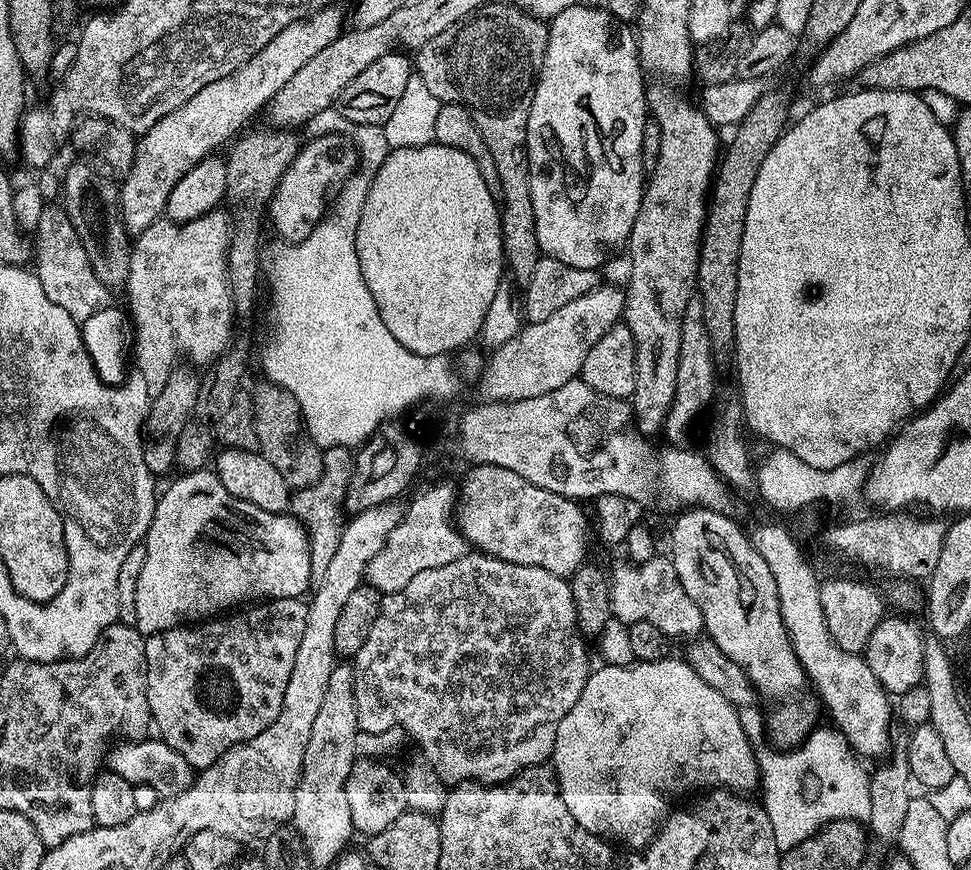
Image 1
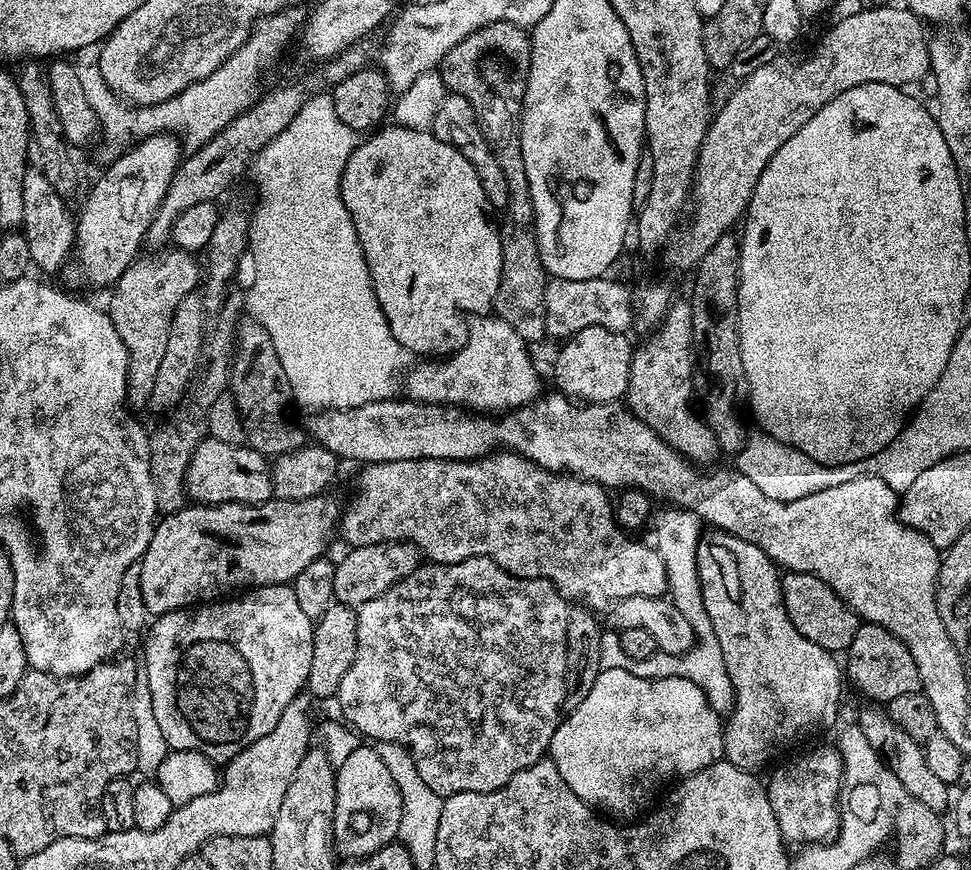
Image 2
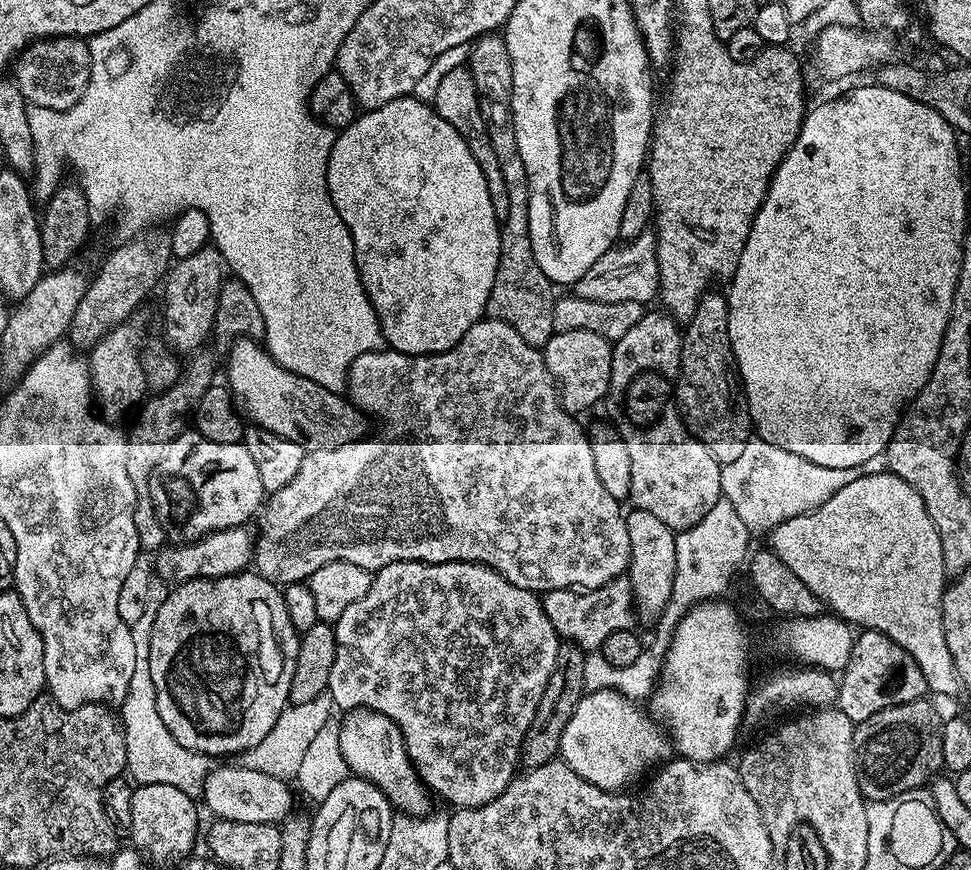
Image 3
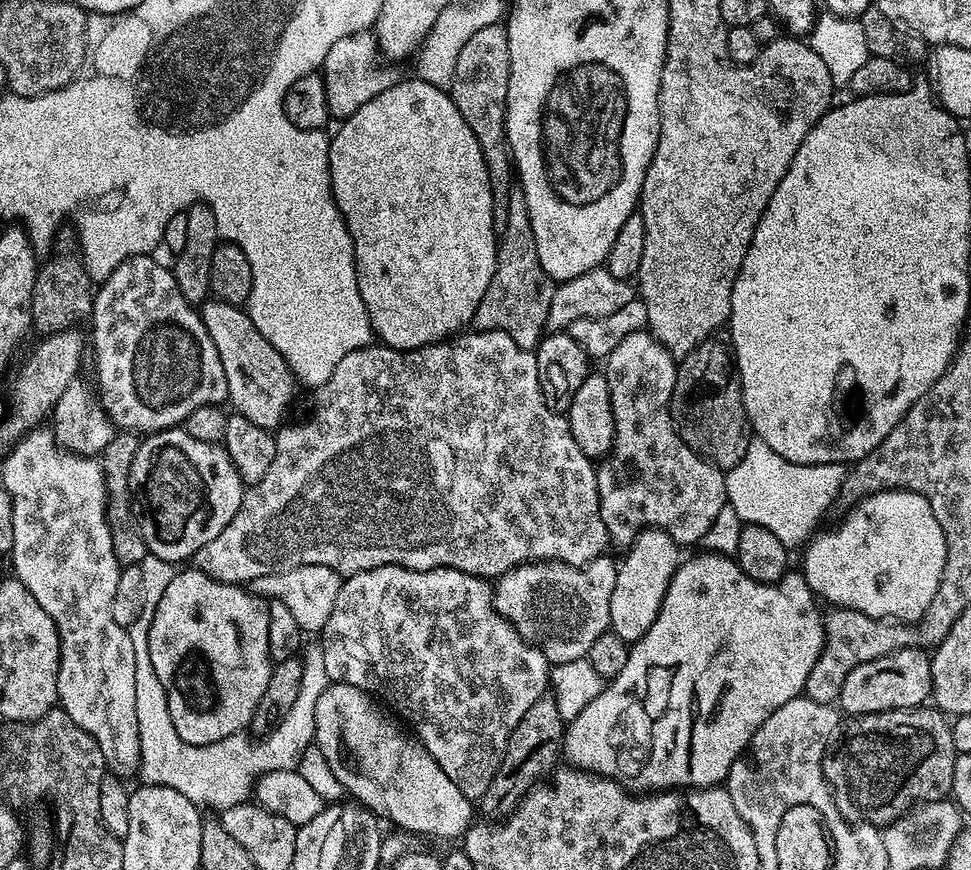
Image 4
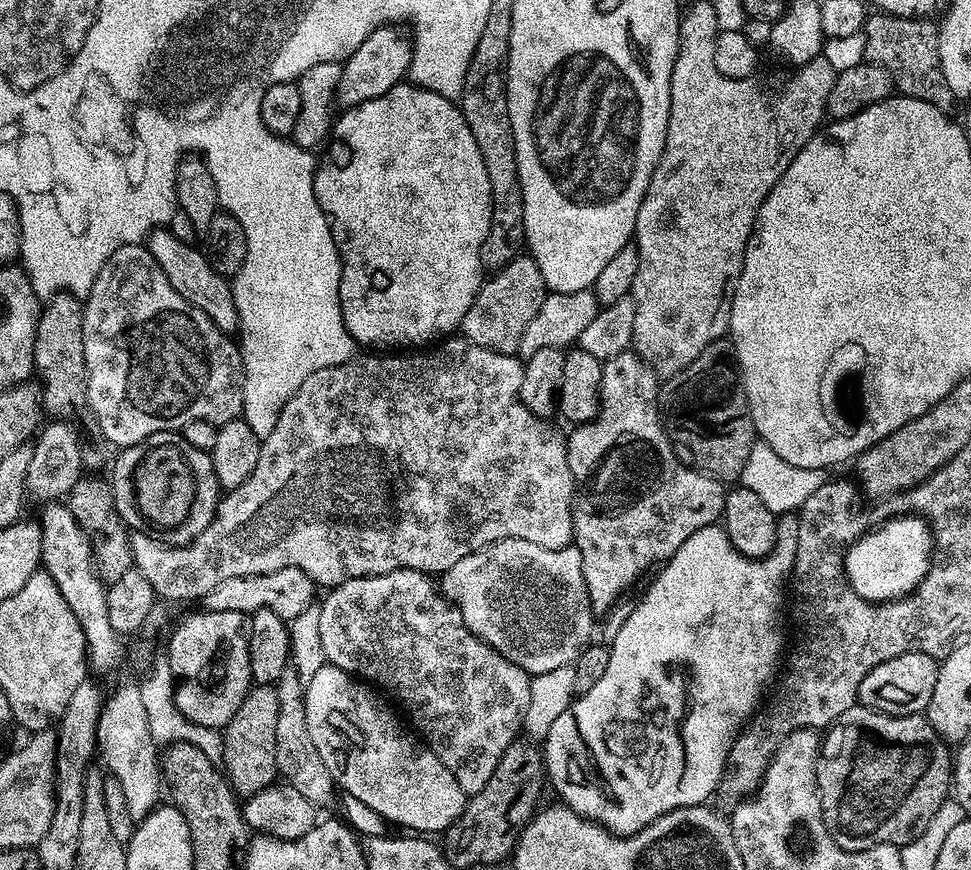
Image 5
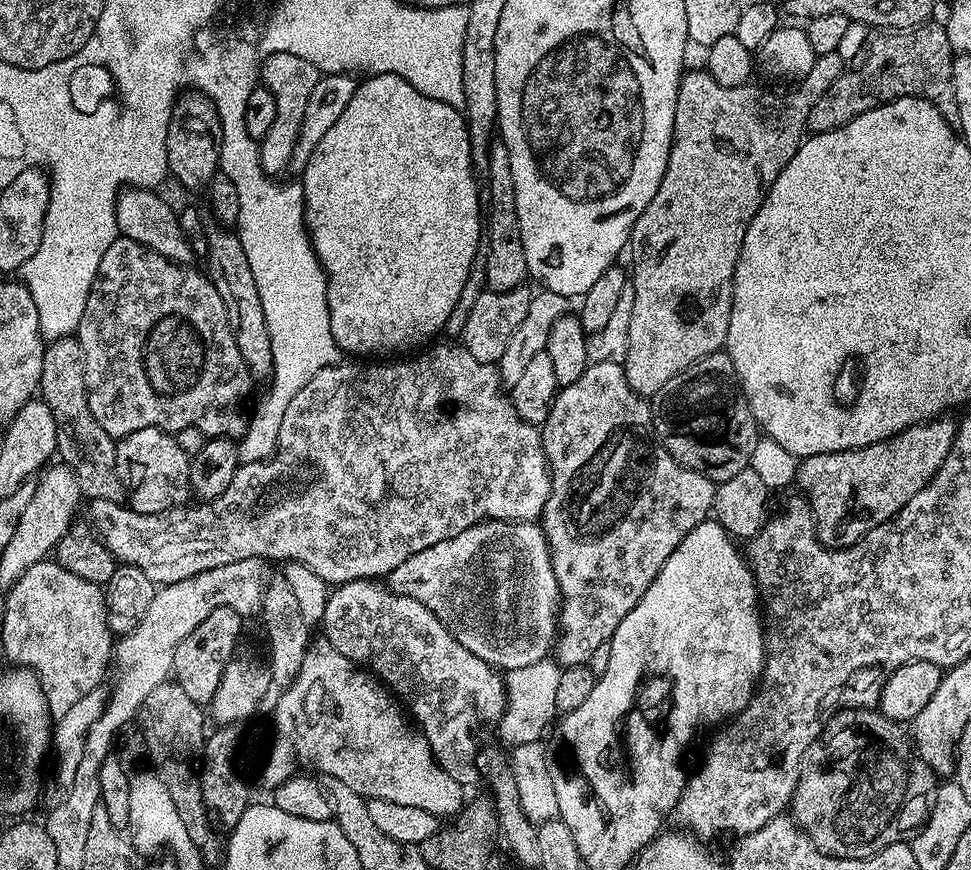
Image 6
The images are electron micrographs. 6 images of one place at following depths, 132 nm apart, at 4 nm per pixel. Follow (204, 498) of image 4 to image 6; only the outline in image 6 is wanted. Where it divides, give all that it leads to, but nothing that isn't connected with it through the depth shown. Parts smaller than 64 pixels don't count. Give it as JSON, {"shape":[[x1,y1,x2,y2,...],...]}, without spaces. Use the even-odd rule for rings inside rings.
{"shape":[[162,428,134,430,134,434,119,437,116,446,118,478,122,478,127,503,136,512,158,514,172,508,183,508,193,495,190,486,190,457,178,446,175,435]]}

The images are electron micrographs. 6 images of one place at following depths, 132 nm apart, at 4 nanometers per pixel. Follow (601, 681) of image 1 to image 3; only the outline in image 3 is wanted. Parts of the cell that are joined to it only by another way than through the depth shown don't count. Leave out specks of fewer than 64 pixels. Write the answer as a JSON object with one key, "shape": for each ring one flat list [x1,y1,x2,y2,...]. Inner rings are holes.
{"shape":[[602,689,582,696,566,730,562,730,559,759,578,778,607,792,627,789,647,768,663,765,674,749,668,733,639,703,628,700,620,692]]}

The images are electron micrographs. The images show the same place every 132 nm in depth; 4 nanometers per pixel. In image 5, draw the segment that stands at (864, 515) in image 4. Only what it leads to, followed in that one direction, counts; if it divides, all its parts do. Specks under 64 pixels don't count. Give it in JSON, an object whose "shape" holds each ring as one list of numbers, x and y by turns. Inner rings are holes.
{"shape":[[896,514,888,519,892,520,885,519,849,544,844,557,844,575,848,577,848,585,863,600,883,602,909,596,924,581,932,566,934,541,928,521,915,514]]}

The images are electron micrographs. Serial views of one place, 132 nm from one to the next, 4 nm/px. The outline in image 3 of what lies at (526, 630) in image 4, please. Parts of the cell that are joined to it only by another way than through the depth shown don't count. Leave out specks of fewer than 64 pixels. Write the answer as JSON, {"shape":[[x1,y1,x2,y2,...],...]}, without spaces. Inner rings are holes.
{"shape":[[627,575,614,578,610,582,606,582,606,586,598,586,587,590,554,590,553,592,545,592,542,596,544,613,546,618,550,618,550,622,554,626,554,630,565,641,577,644,579,648,585,650,599,649,602,642,606,642,606,638,610,638,610,634,614,634,614,630,626,630,632,628,634,624,634,605,631,582]]}

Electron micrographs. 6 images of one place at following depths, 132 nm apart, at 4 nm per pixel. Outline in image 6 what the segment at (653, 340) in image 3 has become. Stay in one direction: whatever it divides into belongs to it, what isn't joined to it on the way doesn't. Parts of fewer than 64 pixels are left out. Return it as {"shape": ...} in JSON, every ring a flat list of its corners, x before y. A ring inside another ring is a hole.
{"shape":[[614,362,589,363,588,369,578,378,578,382,570,382,570,386,560,388,556,393,554,402,550,406,550,414,546,414,546,422,540,428,542,438,542,450,548,459,548,473,552,476,552,492,546,498,542,527,544,536,548,540,548,548,552,551,552,565,554,566,554,578,558,578,560,587,560,611,558,613,558,639,554,645,554,656,561,665,588,664,591,661,594,650,598,646,608,643,612,639,614,630,618,630,618,622,638,606,642,594,658,578,658,570,666,566,666,558,678,550,678,542,694,530,703,520,709,519,712,512,712,503,716,493,716,484,707,480,700,472,690,470,686,465,680,464,666,451,660,441,656,439,656,431,652,425,652,410,649,401,638,395,630,386,630,382,624,373,623,364]]}

